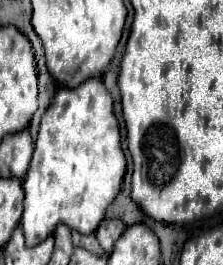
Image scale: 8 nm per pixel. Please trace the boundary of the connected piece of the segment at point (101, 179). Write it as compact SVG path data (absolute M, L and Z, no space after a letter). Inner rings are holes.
M89 77L79 87L61 87L41 119L35 153L23 179L25 211L21 229L25 243L29 247L37 245L59 223L85 235L95 233L109 203L119 193L125 165L113 101L103 81Z

